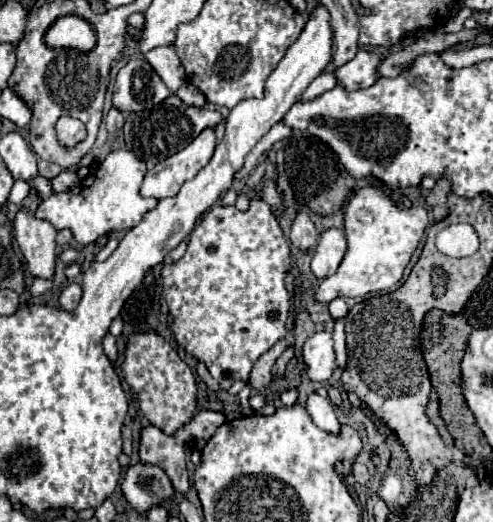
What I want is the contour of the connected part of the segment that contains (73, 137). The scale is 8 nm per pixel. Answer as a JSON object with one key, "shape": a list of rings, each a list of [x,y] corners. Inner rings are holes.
{"shape":[[[70,116],[58,118],[54,128],[56,128],[58,142],[64,148],[74,148],[76,144],[80,144],[86,138],[86,126],[82,126],[82,122],[78,122],[76,118],[70,118]]]}

